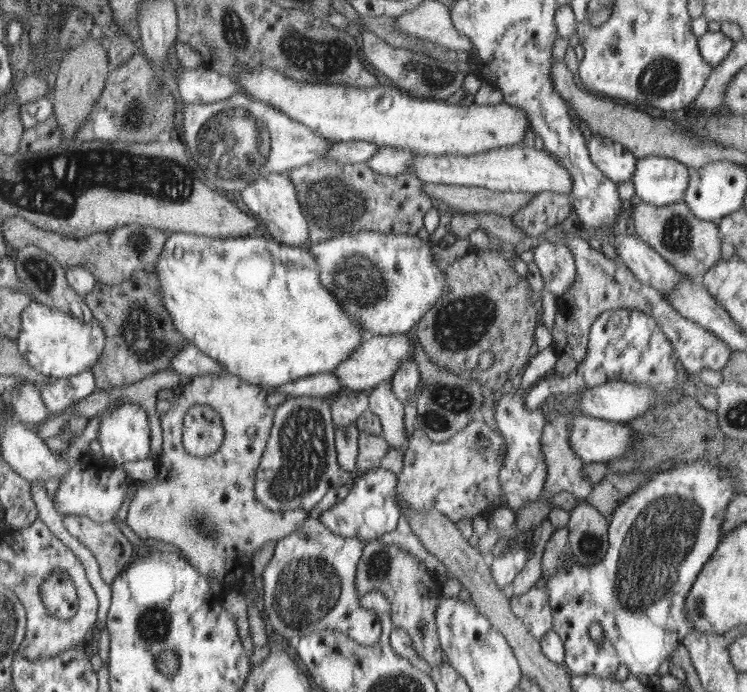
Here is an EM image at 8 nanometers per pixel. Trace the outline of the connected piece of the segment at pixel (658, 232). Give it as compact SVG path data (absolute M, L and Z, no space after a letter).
M684 200L666 206L637 202L633 213L635 236L663 256L678 272L688 274L690 278L702 277L720 260L718 222L698 218Z

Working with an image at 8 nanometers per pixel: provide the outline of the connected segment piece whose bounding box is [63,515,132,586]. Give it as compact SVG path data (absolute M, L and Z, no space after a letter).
M70 515L64 517L63 524L72 537L92 551L105 584L111 586L114 578L118 578L122 570L126 571L132 546L112 521L96 523L88 517Z

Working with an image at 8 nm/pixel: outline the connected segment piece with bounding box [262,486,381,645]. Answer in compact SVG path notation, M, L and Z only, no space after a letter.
M349 486L330 489L324 500L310 510L306 521L300 525L300 528L294 534L277 542L274 556L262 574L262 600L264 600L262 608L268 614L274 635L280 639L294 642L325 629L340 631L362 645L374 645L381 639L381 620L376 613L362 607L357 593L357 567L360 565L366 542L358 538L333 534L321 522L321 515L333 509L338 502L344 501L344 498L349 495L349 489Z

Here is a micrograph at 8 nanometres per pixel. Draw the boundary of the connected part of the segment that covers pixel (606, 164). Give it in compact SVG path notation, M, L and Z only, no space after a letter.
M587 136L587 147L594 165L616 183L632 180L638 159L622 143L602 136Z

